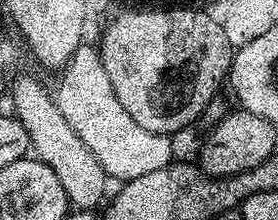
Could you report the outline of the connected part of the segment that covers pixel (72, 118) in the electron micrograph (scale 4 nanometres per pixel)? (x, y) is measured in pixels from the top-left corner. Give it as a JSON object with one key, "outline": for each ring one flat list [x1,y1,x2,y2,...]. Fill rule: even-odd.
{"outline":[[89,42,82,43,64,64,60,75,61,81,55,89,57,106,68,125,83,140,83,144,90,148,104,169,112,169,113,164,117,172,136,174,159,170,174,159,173,144,169,141,172,139,166,133,143,130,143,126,139,126,139,122,135,122,135,118,123,110,119,98,115,98,111,78,107,78,107,70,103,70,101,53,94,45,92,48]]}

